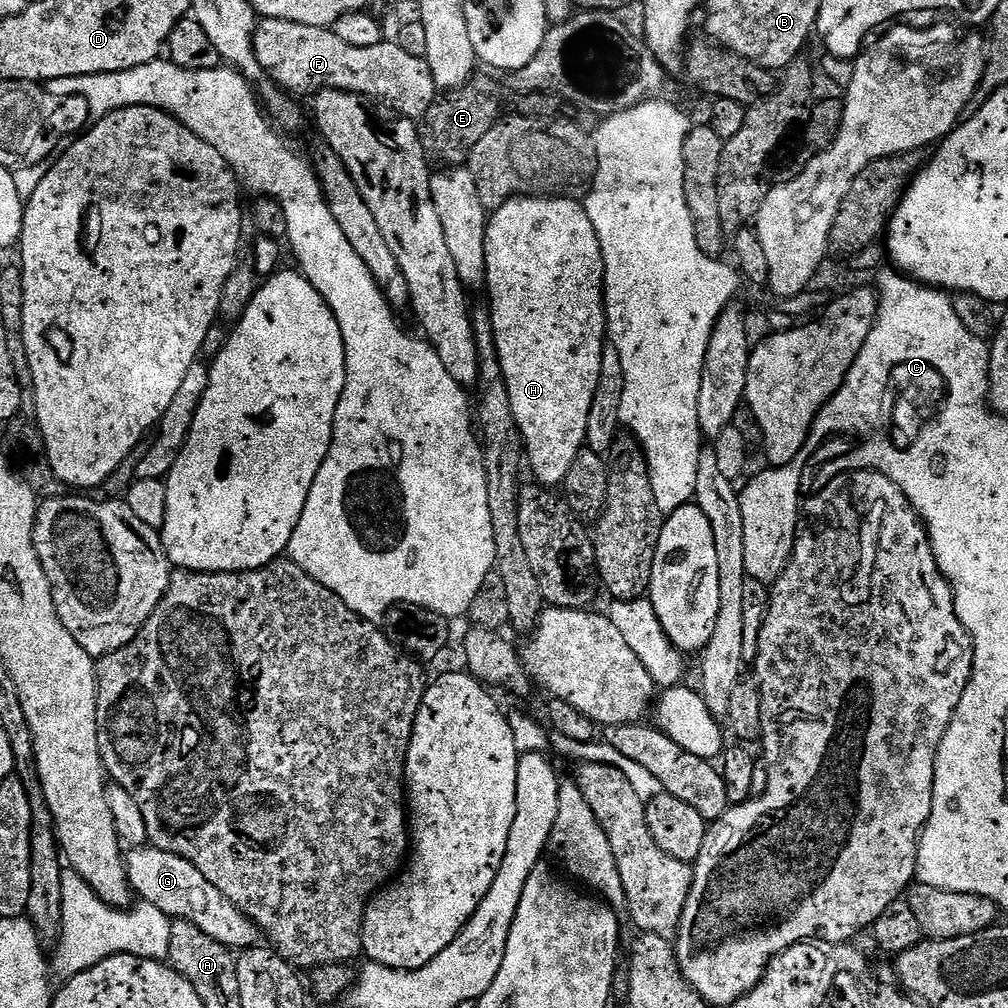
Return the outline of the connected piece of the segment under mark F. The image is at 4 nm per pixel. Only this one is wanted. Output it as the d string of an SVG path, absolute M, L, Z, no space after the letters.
M270 18L261 19L257 23L252 45L265 77L277 88L296 98L301 98L300 96L312 98L316 93L326 90L352 92L369 101L377 100L382 107L389 108L393 112L391 114L393 117L413 122L423 118L426 110L430 110L430 106L438 99L434 74L430 74L427 60L414 58L414 54L406 54L406 50L402 50L402 46L398 46L395 42L385 42L378 46L349 46L346 42L342 42L342 38L338 38L338 34L332 28L302 26L302 22L286 22L282 18Z

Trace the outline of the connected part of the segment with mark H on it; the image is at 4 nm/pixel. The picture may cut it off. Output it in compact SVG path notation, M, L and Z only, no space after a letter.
M518 196L507 200L501 208L495 209L488 217L486 228L486 293L492 303L492 333L496 339L496 353L502 366L506 390L510 394L510 406L518 422L518 430L524 439L524 454L527 467L532 467L531 479L549 489L563 485L566 474L574 460L586 448L586 422L590 418L590 406L598 390L598 378L602 374L602 354L606 343L608 319L604 313L604 263L602 246L598 246L598 234L594 222L590 222L588 211L580 200L553 200L543 196Z

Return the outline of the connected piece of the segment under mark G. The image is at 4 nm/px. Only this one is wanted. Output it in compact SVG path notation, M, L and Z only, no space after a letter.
M145 846L131 849L127 853L126 863L132 891L143 903L158 906L158 910L162 910L162 914L172 920L194 922L198 930L210 934L210 938L222 942L230 949L247 950L261 943L260 927L232 905L230 898L226 898L218 886L206 882L206 878L202 878L199 870L186 862L186 858L164 852L155 846Z

